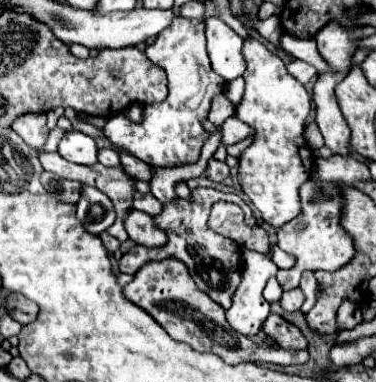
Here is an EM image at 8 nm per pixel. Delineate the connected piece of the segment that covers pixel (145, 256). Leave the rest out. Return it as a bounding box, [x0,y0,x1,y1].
[120,188,258,308]

